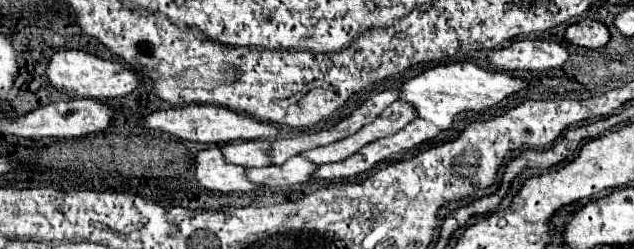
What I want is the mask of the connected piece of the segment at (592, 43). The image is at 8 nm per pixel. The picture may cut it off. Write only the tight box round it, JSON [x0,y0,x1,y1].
[565,20,609,48]

